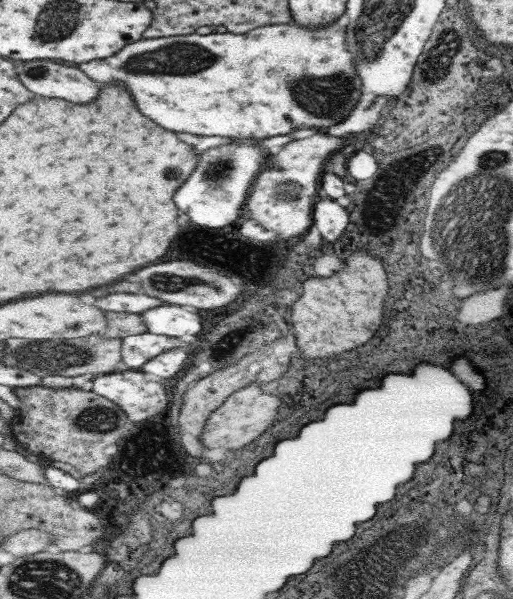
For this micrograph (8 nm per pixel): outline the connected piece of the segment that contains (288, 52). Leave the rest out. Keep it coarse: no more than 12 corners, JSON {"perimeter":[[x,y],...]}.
{"perimeter":[[345,18],[144,38],[77,66],[170,131],[263,140],[363,105]]}

